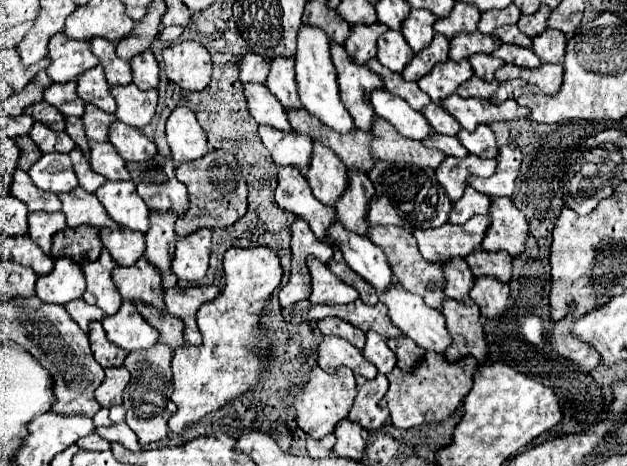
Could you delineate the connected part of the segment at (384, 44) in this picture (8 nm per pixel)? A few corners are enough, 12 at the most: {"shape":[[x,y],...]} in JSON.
{"shape":[[402,31],[378,37],[376,57],[400,73],[414,57]]}

